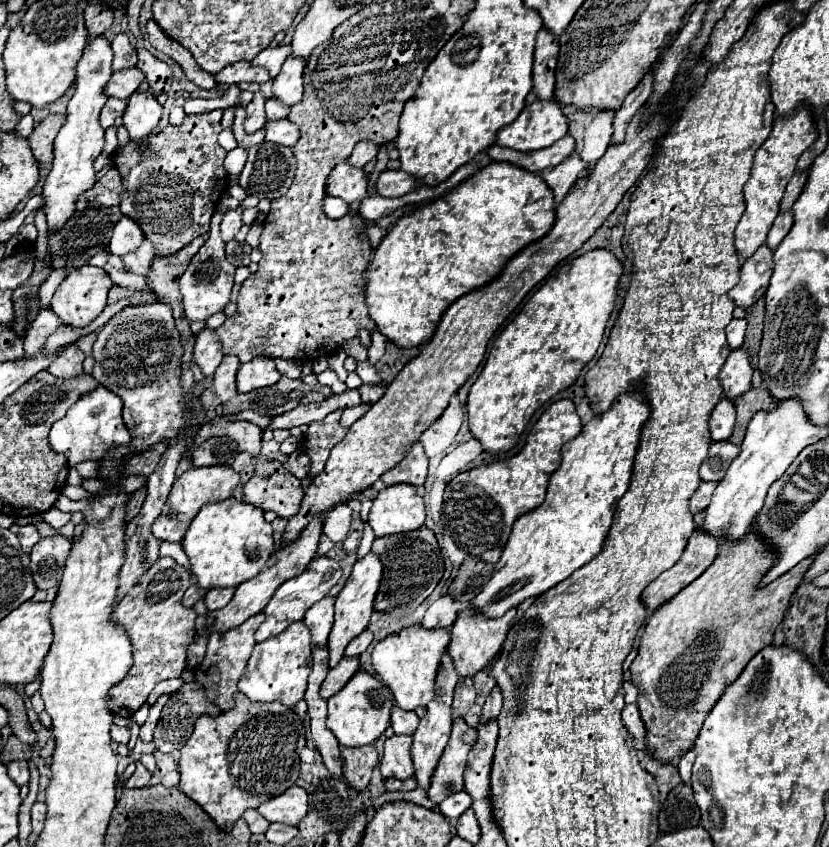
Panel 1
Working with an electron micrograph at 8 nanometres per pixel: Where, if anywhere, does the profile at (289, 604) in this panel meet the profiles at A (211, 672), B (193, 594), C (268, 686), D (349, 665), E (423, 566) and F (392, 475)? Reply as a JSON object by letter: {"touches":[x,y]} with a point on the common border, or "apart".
{"A":{"touches":[259,625]},"B":"apart","C":{"touches":[280,632]},"D":"apart","E":"apart","F":"apart"}

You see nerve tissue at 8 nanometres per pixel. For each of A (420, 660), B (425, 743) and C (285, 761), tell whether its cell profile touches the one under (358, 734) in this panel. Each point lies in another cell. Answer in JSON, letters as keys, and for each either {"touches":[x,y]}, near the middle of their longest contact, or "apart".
{"A":{"touches":[386,685]},"B":"apart","C":"apart"}

